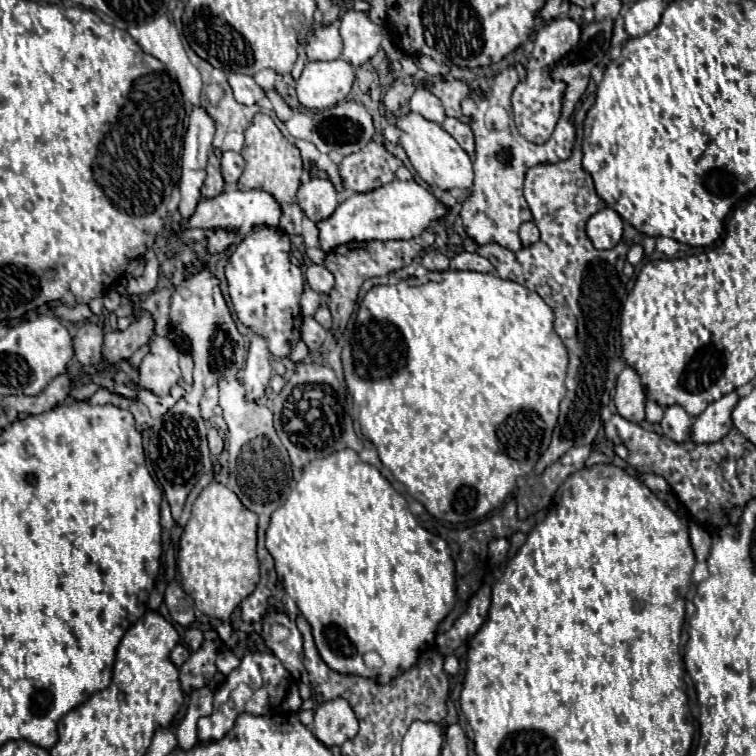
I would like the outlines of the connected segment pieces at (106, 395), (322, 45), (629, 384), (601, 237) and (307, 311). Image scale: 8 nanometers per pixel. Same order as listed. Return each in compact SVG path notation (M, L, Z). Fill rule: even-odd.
M99 389L93 397L87 399L87 403L89 403L89 405L105 405L105 403L111 403L113 397L115 397L115 395L113 395L111 391L107 391L107 389Z
M335 21L329 27L319 25L313 31L305 47L305 53L307 53L307 61L333 61L341 57L341 49L343 49L343 43L339 35L339 21Z
M623 367L615 383L615 407L621 417L631 423L641 423L645 419L645 393L639 375L631 367Z
M605 207L587 223L587 235L597 249L611 249L623 237L623 221L617 211Z
M307 287L301 295L301 315L311 317L311 315L315 315L317 309L319 309L319 293L315 293L313 289Z

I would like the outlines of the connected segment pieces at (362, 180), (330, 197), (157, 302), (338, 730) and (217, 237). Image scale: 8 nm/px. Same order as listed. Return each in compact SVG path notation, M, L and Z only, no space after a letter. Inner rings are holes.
M371 141L365 149L351 153L339 163L339 175L345 191L367 193L393 181L401 165L401 159L393 157L383 143Z
M311 179L303 183L297 191L299 207L301 211L313 221L319 223L323 219L329 219L337 207L337 191L329 183L329 179Z
M159 289L141 301L143 309L147 309L155 319L155 333L157 335L167 335L171 331L171 319L169 319L171 295L173 295L173 289Z
M333 699L321 703L315 711L313 723L315 737L327 745L343 745L347 739L357 735L357 717L345 699Z
M215 231L209 239L207 239L207 251L209 253L221 253L221 251L227 251L233 243L237 241L237 235L235 233L229 233L229 231Z

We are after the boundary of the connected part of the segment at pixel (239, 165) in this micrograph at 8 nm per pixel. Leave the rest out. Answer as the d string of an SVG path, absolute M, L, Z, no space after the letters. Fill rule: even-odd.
M225 151L221 157L221 171L223 171L223 179L227 185L235 185L243 173L245 161L239 153L235 151Z

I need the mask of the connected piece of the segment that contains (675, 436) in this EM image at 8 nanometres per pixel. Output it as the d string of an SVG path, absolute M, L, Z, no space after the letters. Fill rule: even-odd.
M671 405L665 409L661 429L671 441L685 443L689 439L689 425L693 425L693 419L687 415L687 411L683 407Z

